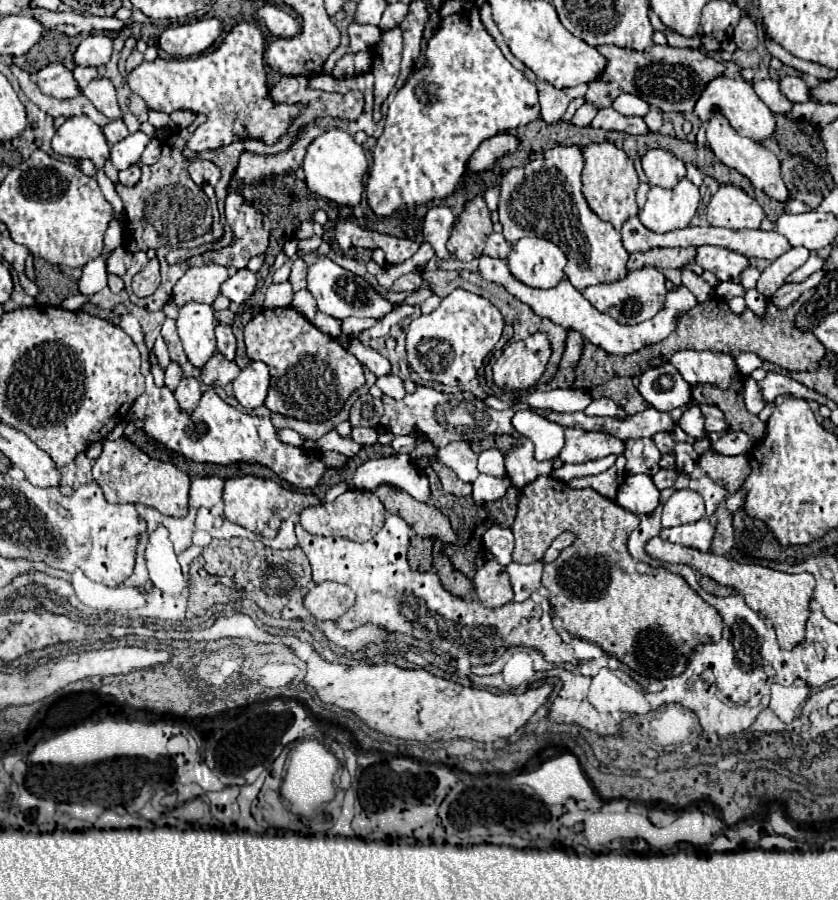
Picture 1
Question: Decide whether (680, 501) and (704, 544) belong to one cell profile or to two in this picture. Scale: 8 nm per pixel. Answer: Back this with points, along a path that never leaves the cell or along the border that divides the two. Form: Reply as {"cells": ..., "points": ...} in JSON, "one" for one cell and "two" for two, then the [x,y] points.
{"cells":"two","points":[[663,528],[677,527],[678,525],[685,525],[686,523],[693,523],[699,521],[700,519],[703,519],[705,516]]}

